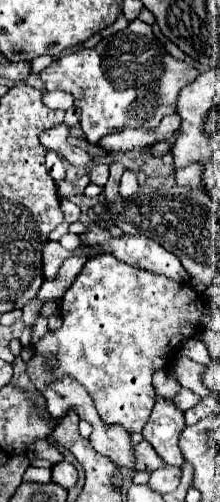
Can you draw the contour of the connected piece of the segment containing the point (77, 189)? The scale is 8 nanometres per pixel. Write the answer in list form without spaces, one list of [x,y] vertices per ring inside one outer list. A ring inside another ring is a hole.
[[[88,174],[79,178],[74,184],[70,184],[66,180],[56,182],[57,192],[60,197],[65,199],[70,198],[74,195],[83,194],[86,186],[90,183]]]

